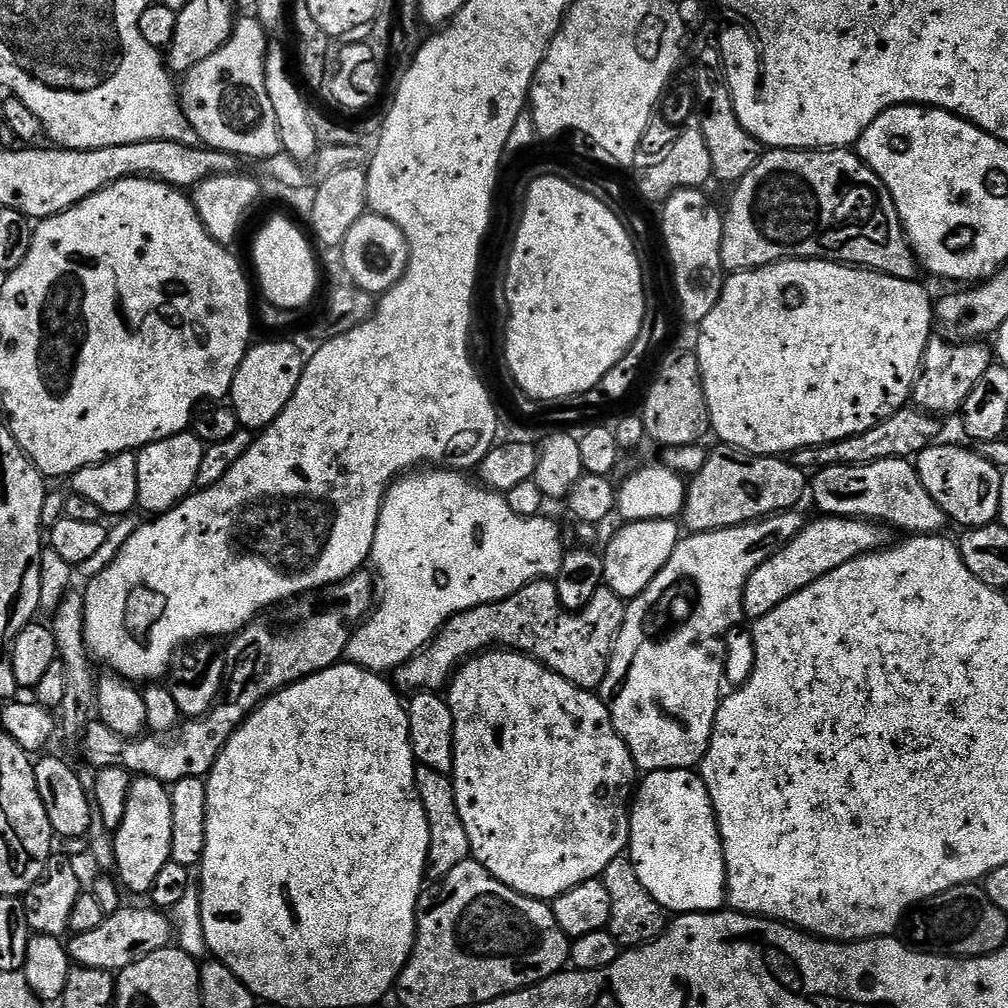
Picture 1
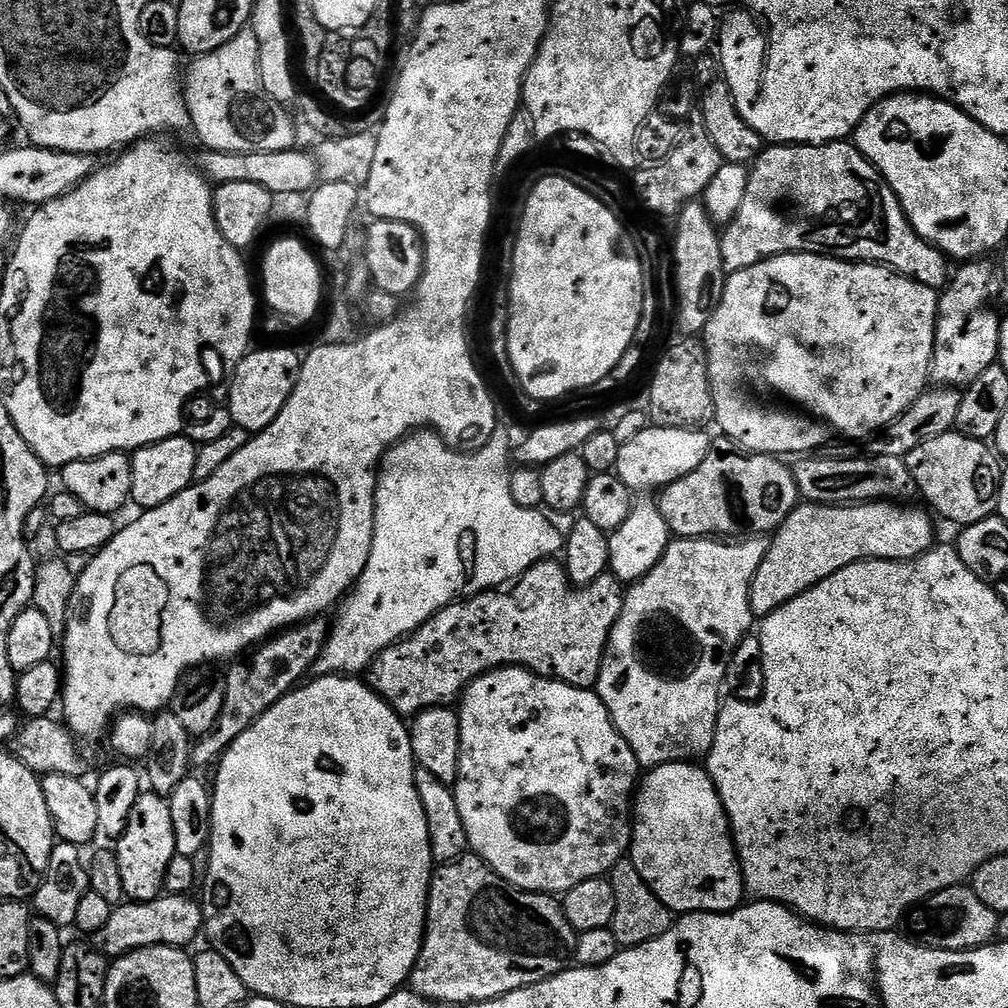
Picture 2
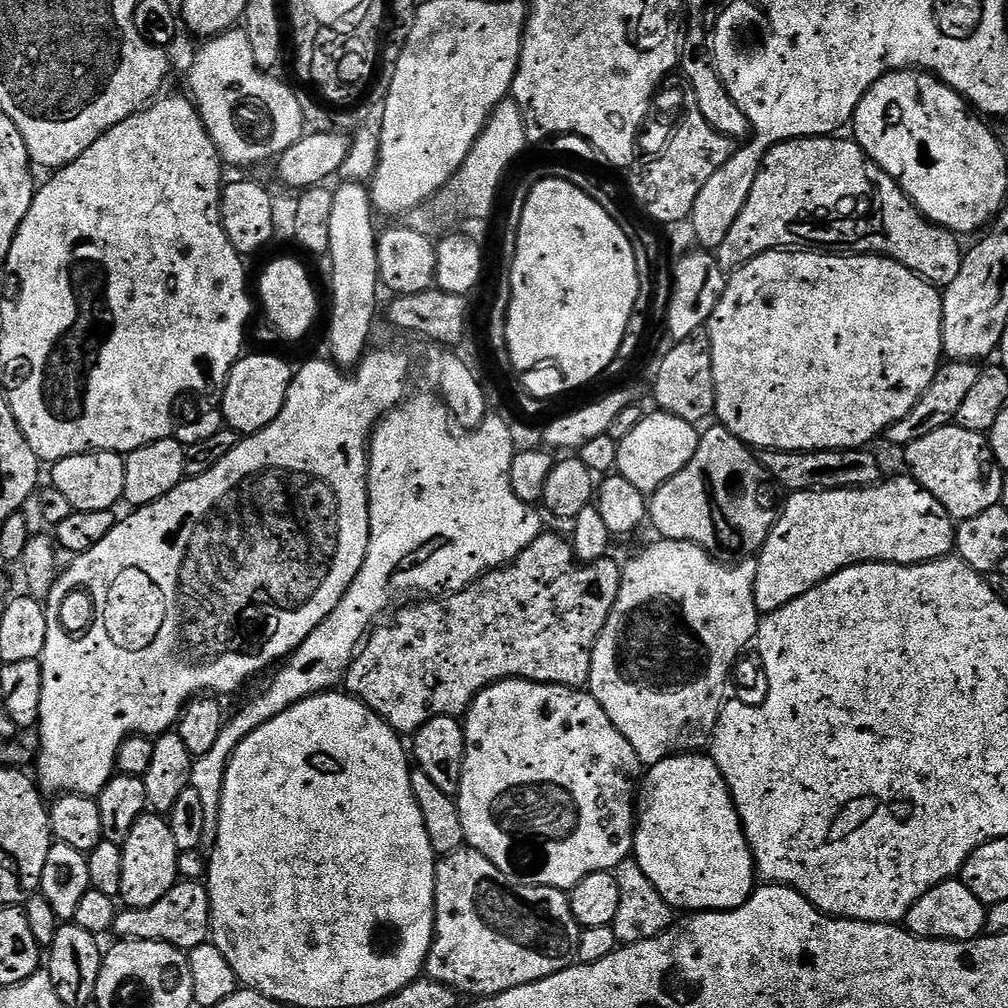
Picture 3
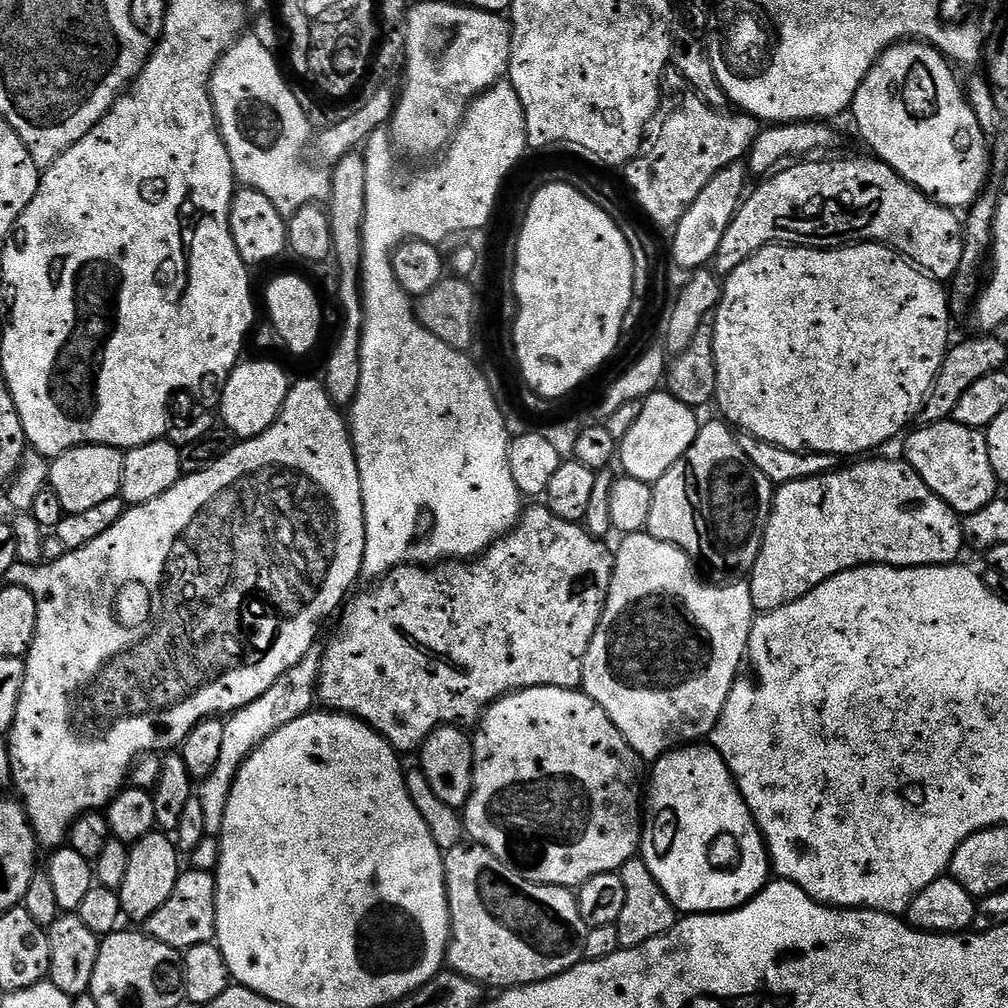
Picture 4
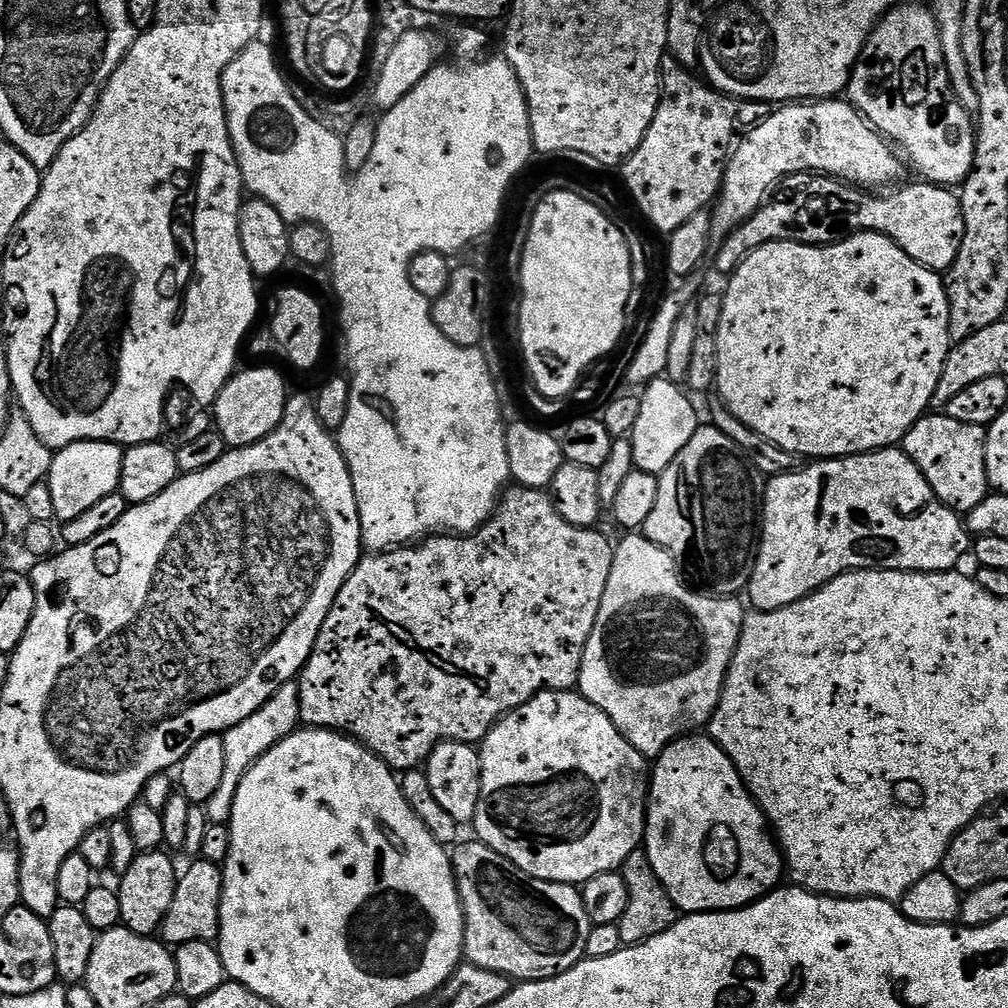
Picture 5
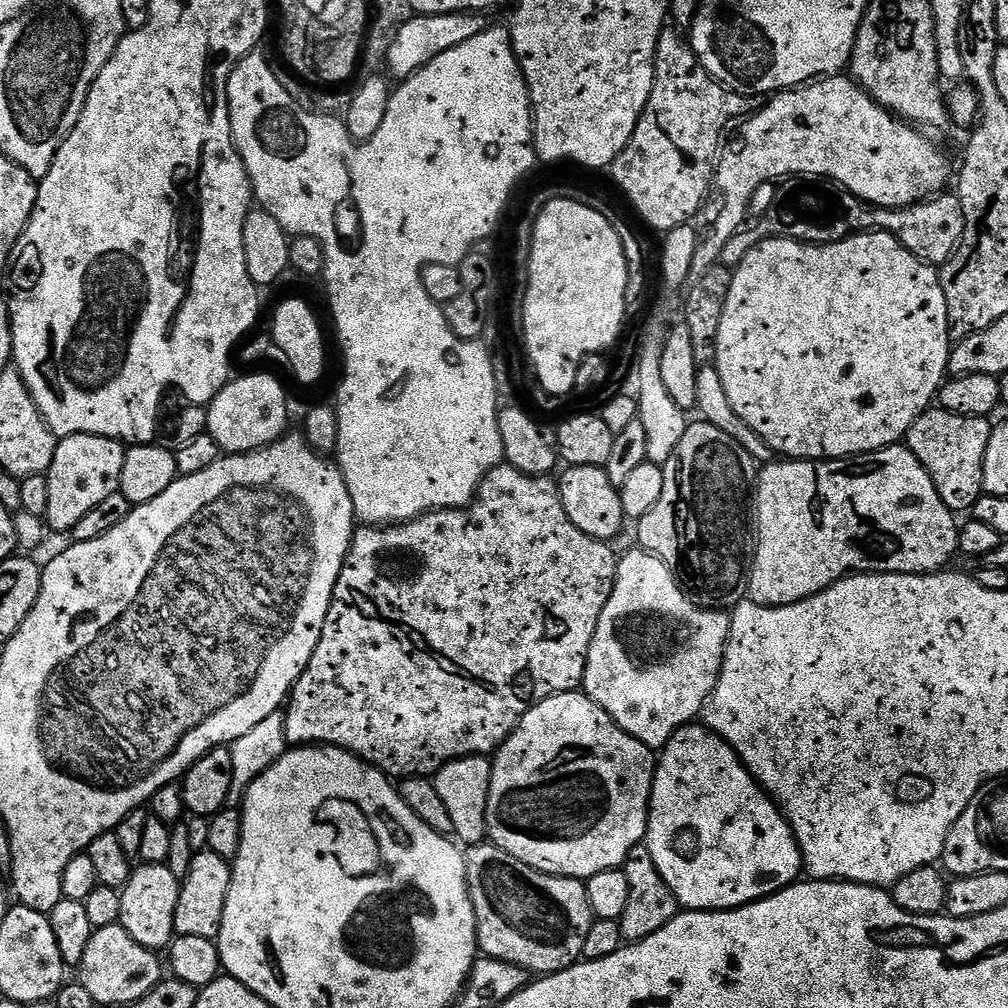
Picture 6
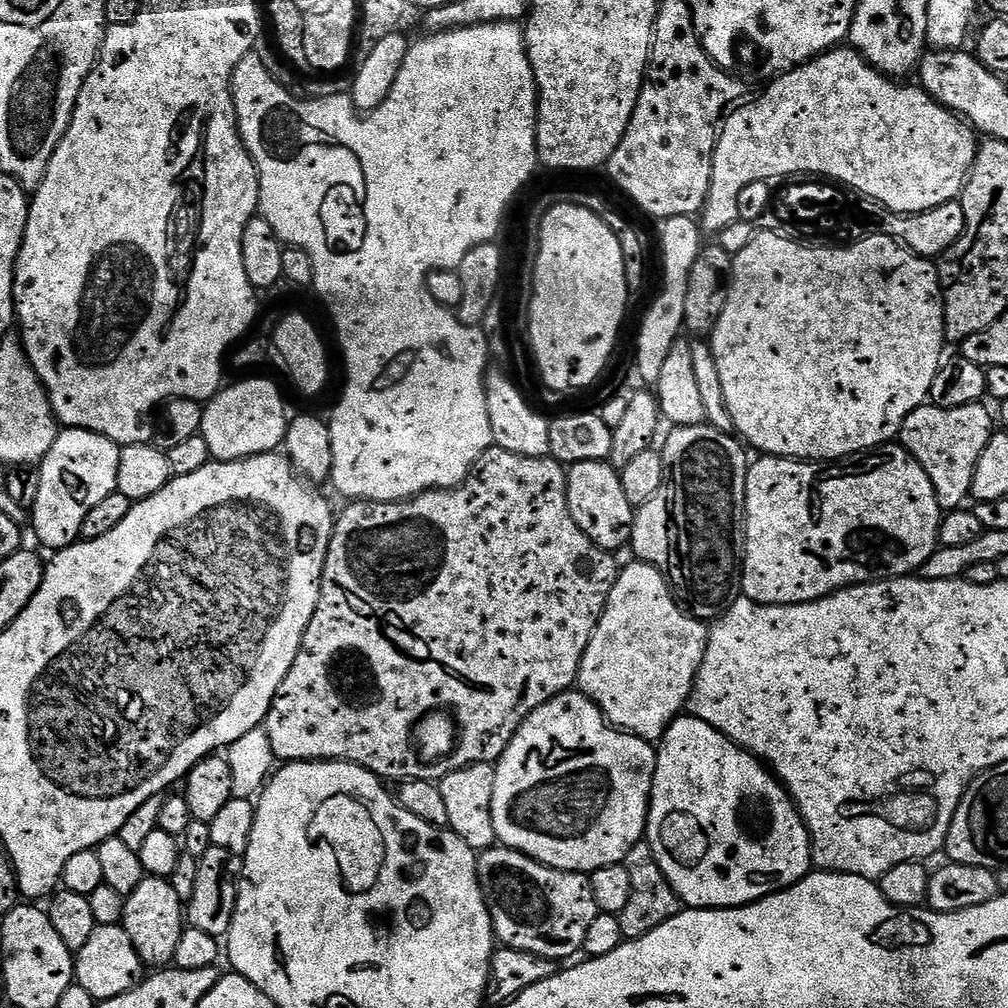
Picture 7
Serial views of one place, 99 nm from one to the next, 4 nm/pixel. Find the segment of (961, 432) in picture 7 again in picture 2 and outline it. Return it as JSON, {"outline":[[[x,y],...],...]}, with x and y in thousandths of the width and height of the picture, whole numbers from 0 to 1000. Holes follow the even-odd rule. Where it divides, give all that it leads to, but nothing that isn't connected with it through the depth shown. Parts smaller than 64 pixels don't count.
{"outline":[[[945,427],[931,435],[923,435],[923,438],[915,438],[915,442],[903,446],[899,459],[908,487],[917,491],[916,499],[930,513],[933,511],[947,522],[959,522],[974,518],[989,507],[994,456],[977,438]]]}

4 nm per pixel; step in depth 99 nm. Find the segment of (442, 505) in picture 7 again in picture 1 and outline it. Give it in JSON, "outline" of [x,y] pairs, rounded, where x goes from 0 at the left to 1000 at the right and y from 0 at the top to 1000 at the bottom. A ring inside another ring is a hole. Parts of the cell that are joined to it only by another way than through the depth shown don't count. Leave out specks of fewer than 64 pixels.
{"outline":[[[544,573],[531,575],[505,595],[479,599],[446,613],[437,622],[428,639],[392,663],[391,679],[401,688],[432,687],[439,684],[452,664],[469,651],[485,645],[511,645],[526,649],[547,667],[564,675],[570,683],[591,685],[603,668],[603,654],[607,651],[620,606],[620,596],[606,584],[597,582],[576,607],[563,607],[556,600],[551,578]]]}

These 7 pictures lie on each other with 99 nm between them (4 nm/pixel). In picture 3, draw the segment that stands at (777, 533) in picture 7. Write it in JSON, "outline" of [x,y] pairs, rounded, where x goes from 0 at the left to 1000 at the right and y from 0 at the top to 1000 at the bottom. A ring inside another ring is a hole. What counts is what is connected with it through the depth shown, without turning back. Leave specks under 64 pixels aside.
{"outline":[[[904,471],[889,472],[886,476],[874,475],[871,480],[864,480],[861,484],[812,484],[800,488],[787,488],[777,497],[776,507],[771,511],[770,520],[764,526],[760,538],[752,549],[750,556],[750,572],[748,573],[748,597],[750,605],[755,609],[761,609],[788,597],[788,593],[796,593],[808,581],[814,579],[819,573],[831,569],[848,560],[918,560],[924,556],[936,556],[945,551],[948,543],[948,522],[949,517],[944,515],[944,511],[919,486],[911,477],[906,476]]]}

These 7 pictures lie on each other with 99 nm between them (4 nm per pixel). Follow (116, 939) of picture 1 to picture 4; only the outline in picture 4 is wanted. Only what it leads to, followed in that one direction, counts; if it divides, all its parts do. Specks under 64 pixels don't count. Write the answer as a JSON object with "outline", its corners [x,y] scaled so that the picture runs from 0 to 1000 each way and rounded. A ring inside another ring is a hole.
{"outline":[[[180,864],[173,887],[149,907],[145,914],[146,928],[176,942],[186,942],[197,937],[208,937],[214,931],[214,871],[209,865]]]}

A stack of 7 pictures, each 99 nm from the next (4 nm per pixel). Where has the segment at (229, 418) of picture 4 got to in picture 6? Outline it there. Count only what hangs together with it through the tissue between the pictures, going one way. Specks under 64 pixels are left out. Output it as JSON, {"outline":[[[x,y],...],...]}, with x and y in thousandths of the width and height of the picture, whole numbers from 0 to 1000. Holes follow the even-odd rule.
{"outline":[[[254,367],[251,373],[238,373],[227,376],[222,386],[210,396],[205,402],[206,424],[205,428],[216,438],[219,449],[241,450],[244,448],[256,448],[260,444],[265,444],[274,437],[283,432],[282,424],[286,421],[286,393],[282,390],[282,385],[270,373],[265,373],[265,368]]]}

